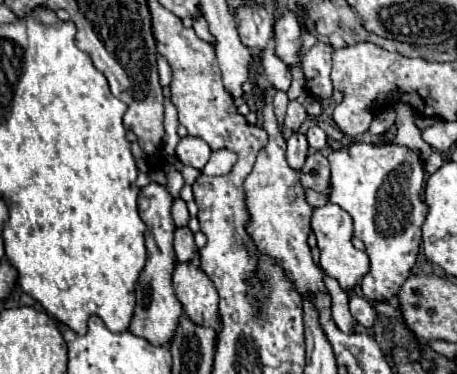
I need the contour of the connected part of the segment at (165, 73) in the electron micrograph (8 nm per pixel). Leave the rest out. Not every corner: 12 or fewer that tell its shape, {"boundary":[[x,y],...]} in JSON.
{"boundary":[[158,54],[160,84],[168,86],[172,78],[166,58]]}

